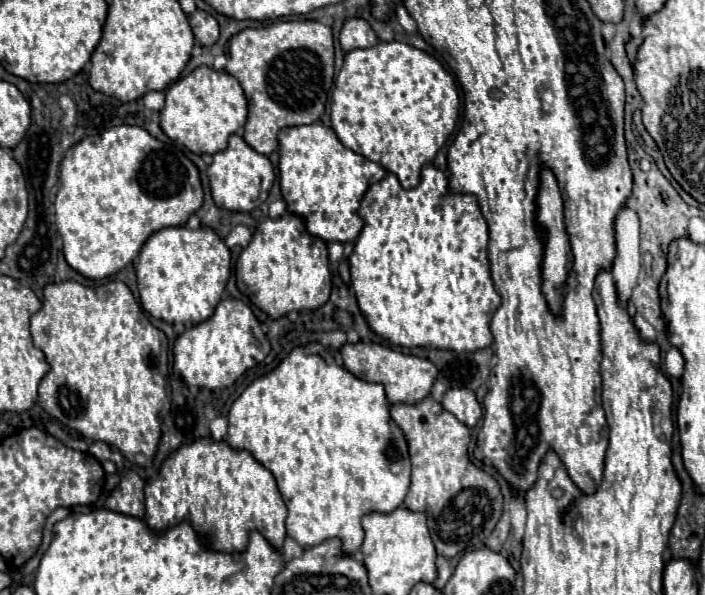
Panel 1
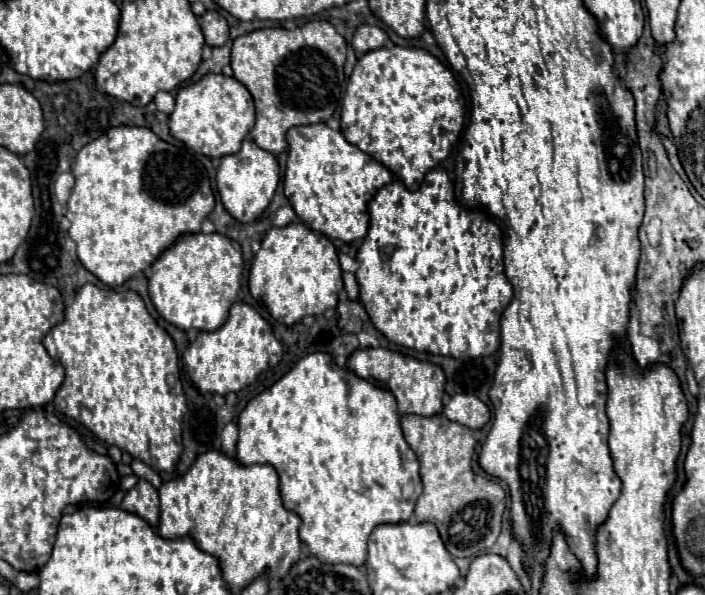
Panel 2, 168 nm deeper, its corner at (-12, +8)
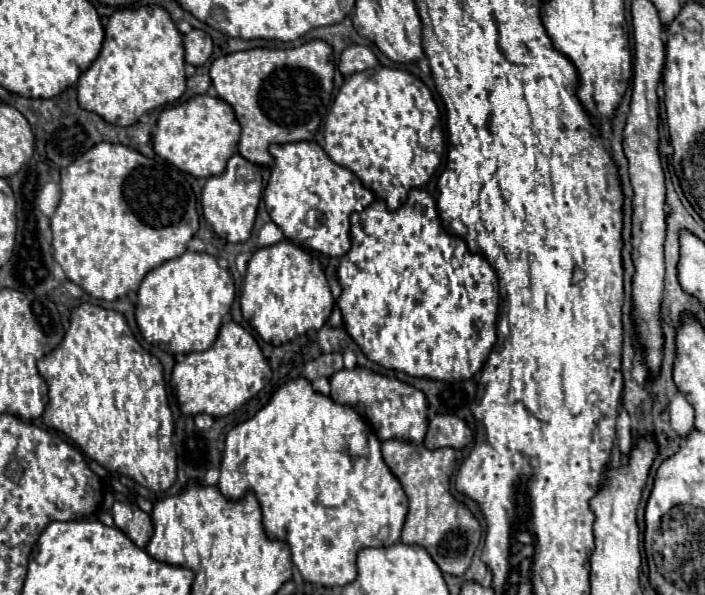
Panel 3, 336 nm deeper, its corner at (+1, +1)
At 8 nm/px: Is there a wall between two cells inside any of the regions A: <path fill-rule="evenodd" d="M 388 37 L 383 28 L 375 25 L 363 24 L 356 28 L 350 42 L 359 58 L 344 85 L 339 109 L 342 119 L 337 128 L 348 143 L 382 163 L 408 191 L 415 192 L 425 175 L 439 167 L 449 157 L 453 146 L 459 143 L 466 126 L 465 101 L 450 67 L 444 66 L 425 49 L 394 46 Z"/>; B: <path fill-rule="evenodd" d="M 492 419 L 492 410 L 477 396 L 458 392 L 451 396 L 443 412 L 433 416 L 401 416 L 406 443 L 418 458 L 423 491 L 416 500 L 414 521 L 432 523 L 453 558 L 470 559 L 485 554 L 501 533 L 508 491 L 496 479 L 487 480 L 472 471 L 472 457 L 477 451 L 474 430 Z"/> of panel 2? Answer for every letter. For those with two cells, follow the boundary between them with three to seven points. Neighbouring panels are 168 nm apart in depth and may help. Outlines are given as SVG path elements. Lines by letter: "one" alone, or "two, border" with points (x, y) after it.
A: two, border (393, 45), (389, 47), (381, 46), (358, 56)
B: two, border (442, 413), (450, 420), (454, 420), (473, 431)

